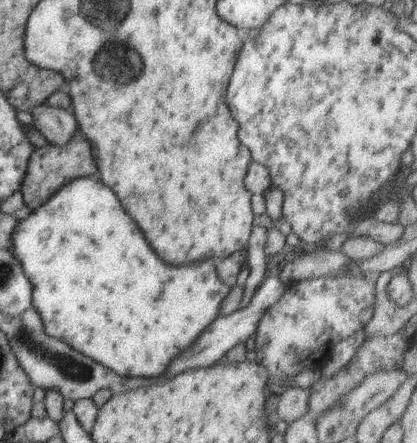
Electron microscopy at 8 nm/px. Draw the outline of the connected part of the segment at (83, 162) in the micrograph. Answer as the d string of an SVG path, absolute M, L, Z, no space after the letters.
M76 133L63 146L48 143L38 149L36 148L30 156L27 167L27 173L21 186L27 211L39 208L69 181L92 177L92 175L98 173L98 167L96 167L92 153L90 153L88 141L82 135L76 135Z

